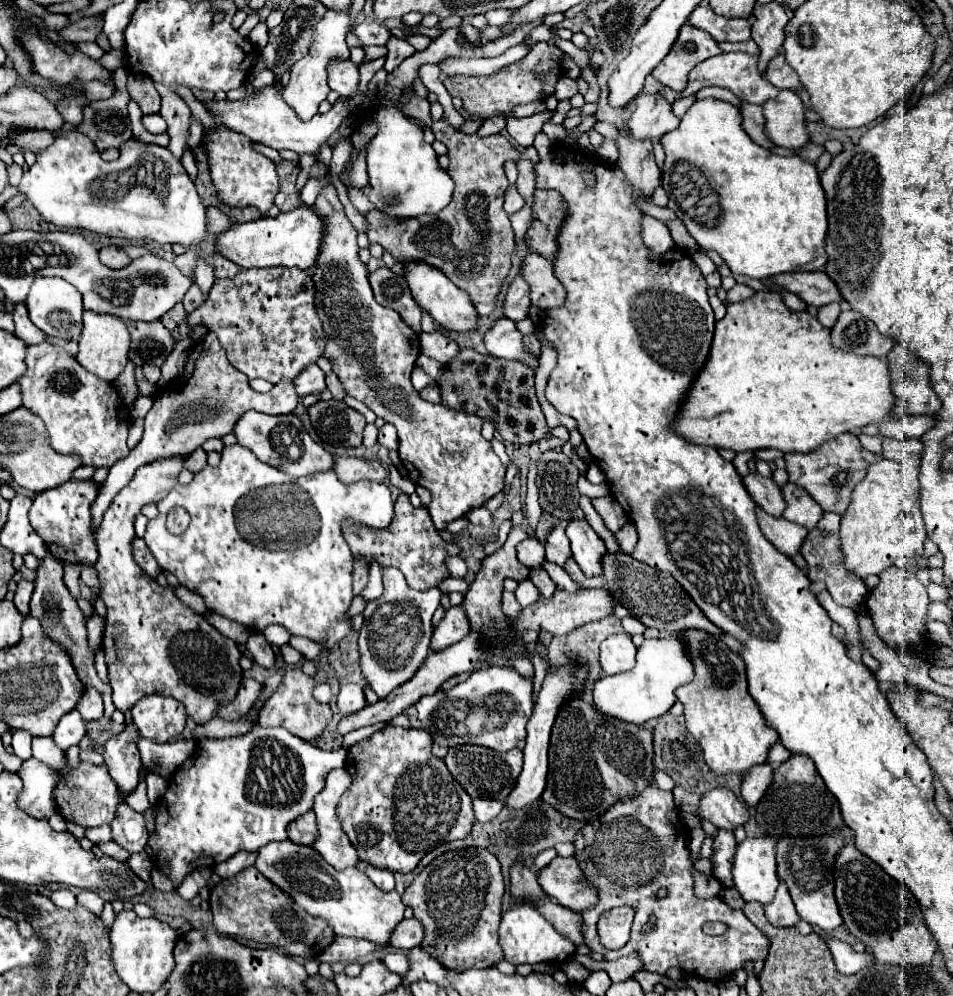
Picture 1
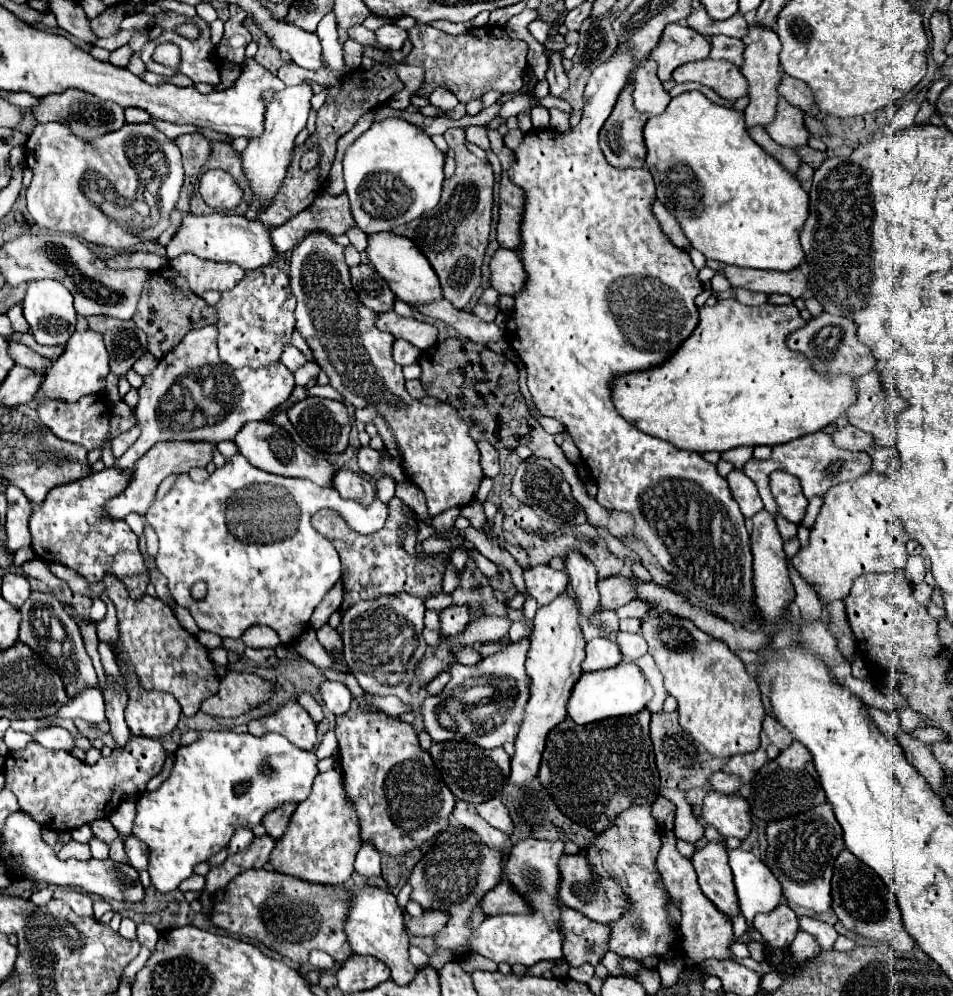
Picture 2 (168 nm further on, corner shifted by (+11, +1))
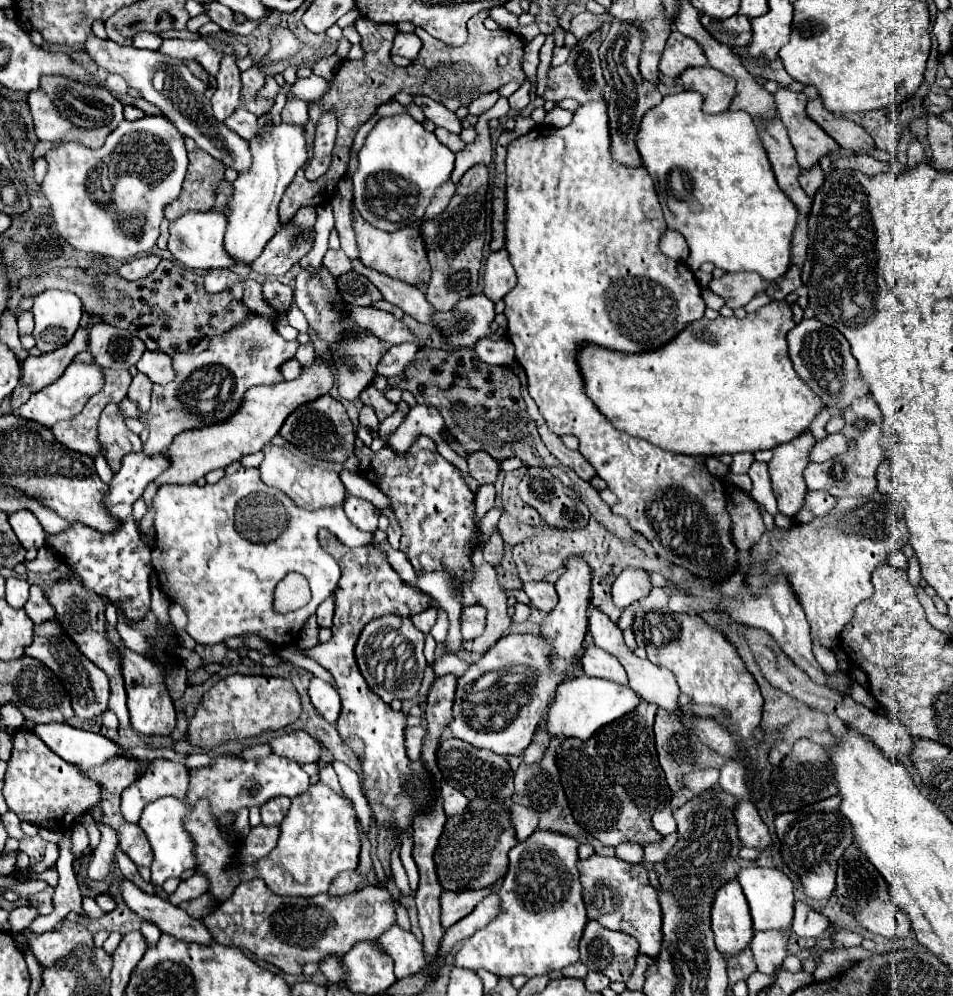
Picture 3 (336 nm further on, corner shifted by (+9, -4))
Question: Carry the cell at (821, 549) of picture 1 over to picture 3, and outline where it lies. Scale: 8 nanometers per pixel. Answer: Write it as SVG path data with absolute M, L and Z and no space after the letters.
M809 491L807 497L805 497L805 505L797 513L795 521L797 523L809 523L809 521L813 521L817 517L823 517L835 507L835 503L837 503L837 499L831 497L825 491Z

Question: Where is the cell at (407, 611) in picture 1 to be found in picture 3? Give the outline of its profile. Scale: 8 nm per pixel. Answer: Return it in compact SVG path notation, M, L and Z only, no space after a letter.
M383 615L375 621L369 621L355 645L355 659L359 665L361 675L365 677L369 689L379 695L385 703L391 703L393 699L407 701L413 699L421 687L423 671L425 671L425 655L423 655L423 639L425 635L411 625L411 617L399 617L395 615Z

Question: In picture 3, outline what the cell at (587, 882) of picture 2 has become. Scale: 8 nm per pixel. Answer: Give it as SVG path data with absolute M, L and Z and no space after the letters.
M591 855L585 861L577 863L581 885L583 885L583 903L587 905L587 917L599 921L599 925L627 933L637 939L639 953L649 957L659 957L661 939L663 939L663 913L657 901L655 889L649 885L647 869L641 865L631 865L617 857Z

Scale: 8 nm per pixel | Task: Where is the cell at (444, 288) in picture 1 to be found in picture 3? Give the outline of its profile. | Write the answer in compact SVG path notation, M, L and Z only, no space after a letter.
M355 211L355 233L357 233L357 241L359 241L359 251L361 251L359 259L363 261L363 265L367 265L367 267L371 267L383 275L395 277L403 283L409 283L409 285L427 285L427 281L431 279L431 265L427 261L425 245L419 237L419 231L415 231L413 227L385 233L385 231L371 227Z

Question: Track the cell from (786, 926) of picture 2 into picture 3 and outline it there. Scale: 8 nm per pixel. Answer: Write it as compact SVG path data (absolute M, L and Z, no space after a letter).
M755 931L749 947L753 949L757 971L775 973L787 957L791 931Z

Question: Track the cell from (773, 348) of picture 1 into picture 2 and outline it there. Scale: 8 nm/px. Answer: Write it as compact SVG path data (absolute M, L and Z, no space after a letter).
M719 300L715 306L703 306L699 308L695 332L691 332L689 340L669 360L657 368L629 372L629 376L623 374L613 380L613 404L641 432L699 454L709 450L725 452L737 446L777 446L813 434L845 414L845 408L853 404L857 392L853 392L855 380L849 380L849 376L835 376L833 380L817 376L805 356L787 348L787 334L803 324L805 320L793 304L743 306L737 300Z

